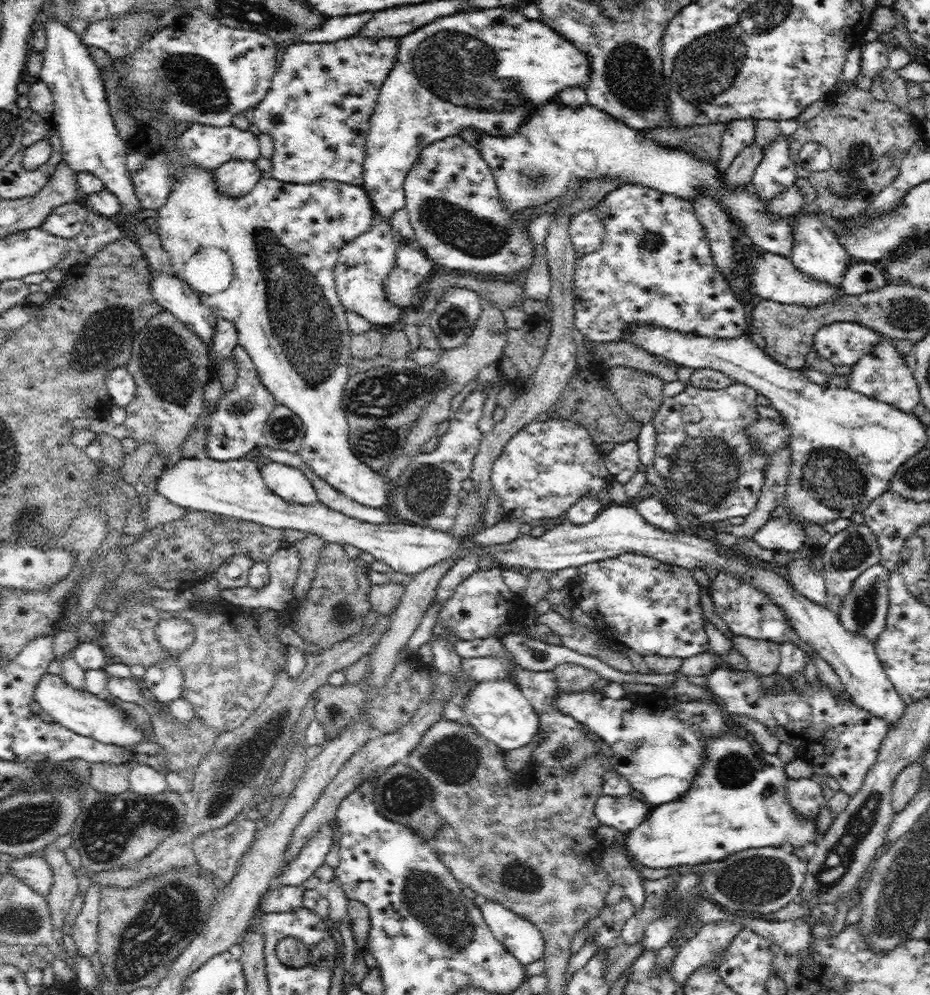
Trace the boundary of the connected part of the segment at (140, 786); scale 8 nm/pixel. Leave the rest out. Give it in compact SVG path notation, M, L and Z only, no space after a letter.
M133 761L129 763L129 768L129 789L132 792L142 795L154 795L170 790L162 771Z

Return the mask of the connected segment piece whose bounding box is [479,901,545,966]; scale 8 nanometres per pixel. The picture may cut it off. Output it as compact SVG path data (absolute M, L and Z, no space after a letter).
M479 901L479 905L492 935L523 966L532 965L544 957L545 941L536 925L496 902Z

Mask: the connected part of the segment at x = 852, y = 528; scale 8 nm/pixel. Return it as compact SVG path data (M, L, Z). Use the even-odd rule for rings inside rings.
M851 523L848 529L832 535L828 544L822 548L821 554L823 575L827 590L827 607L838 613L856 577L860 576L866 568L870 568L870 566L879 563L880 555L878 539L876 539L876 536L866 527L865 523Z

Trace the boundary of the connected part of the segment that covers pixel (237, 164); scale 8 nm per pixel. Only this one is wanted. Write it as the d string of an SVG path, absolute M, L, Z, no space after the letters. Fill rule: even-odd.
M228 160L214 172L216 189L230 198L246 197L262 178L254 160Z

